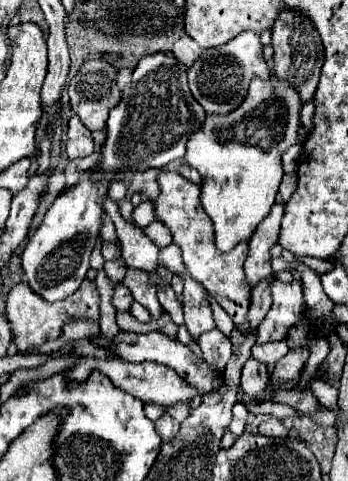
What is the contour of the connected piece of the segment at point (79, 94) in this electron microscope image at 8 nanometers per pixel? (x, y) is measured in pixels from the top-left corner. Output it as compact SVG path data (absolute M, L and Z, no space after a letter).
M90 59L86 61L80 71L72 77L68 85L68 95L70 95L70 107L76 111L76 115L82 119L82 123L90 131L102 131L106 129L106 119L112 107L120 103L120 89L116 85L116 69L104 61L104 59Z

